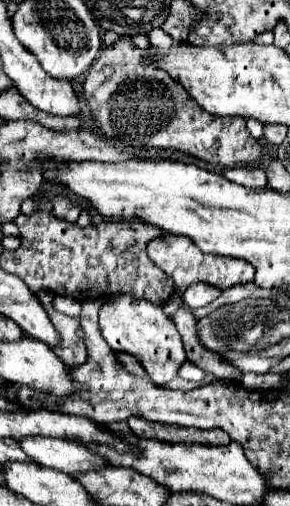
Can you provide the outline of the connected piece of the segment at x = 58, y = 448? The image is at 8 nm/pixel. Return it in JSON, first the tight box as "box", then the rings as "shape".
{"box":[20,436,106,476],"shape":[[[28,436],[20,440],[20,446],[34,462],[70,476],[106,466],[106,460],[102,456],[90,452],[90,448],[76,444],[72,440]]]}

